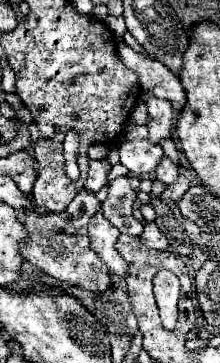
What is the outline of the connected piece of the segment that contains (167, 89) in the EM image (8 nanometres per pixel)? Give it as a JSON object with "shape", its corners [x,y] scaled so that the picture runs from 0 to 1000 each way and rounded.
{"shape":[[[536,113],[536,146],[555,174],[636,212],[636,240],[655,251],[682,251],[691,262],[764,273],[818,295],[845,284],[845,256],[809,207],[745,185],[727,168],[600,140],[564,113]]]}

